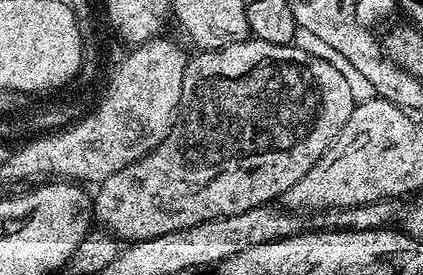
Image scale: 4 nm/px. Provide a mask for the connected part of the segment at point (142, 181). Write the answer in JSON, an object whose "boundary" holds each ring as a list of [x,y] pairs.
{"boundary":[[[250,38],[198,55],[188,59],[183,72],[177,119],[168,136],[149,154],[107,176],[96,187],[96,221],[118,239],[126,238],[126,243],[276,203],[291,184],[311,172],[319,156],[343,132],[353,111],[355,101],[343,76],[327,60],[308,55],[297,44],[284,46]]]}

